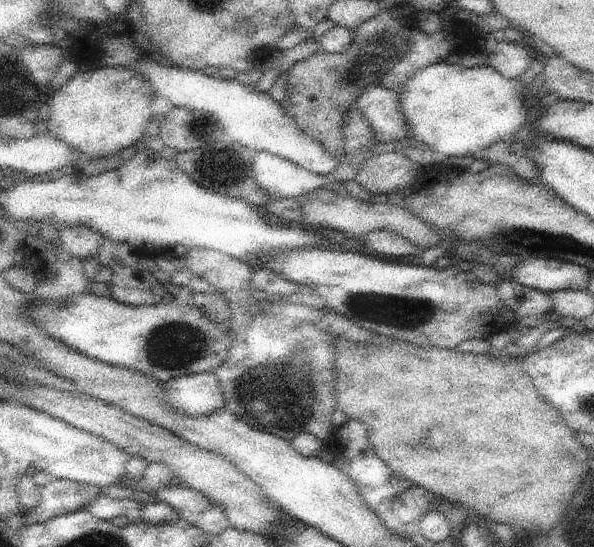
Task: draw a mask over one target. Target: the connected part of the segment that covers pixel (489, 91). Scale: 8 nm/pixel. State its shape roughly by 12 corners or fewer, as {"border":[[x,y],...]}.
{"border":[[490,64],[419,71],[412,141],[474,157],[524,126],[521,78]]}

